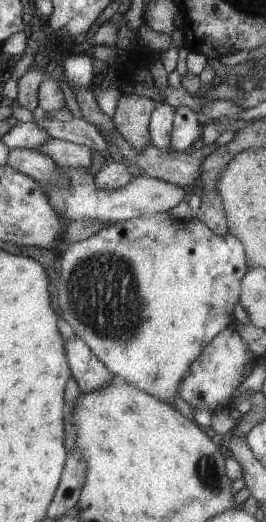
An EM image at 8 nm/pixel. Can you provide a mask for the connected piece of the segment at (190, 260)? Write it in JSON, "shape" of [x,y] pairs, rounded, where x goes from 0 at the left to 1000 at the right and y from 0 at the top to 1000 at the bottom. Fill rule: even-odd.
{"shape":[[[628,408],[500,416],[462,425],[425,427],[320,460],[252,469],[248,479],[218,492],[229,533],[218,544],[214,579],[222,579],[229,605],[267,623],[286,644],[338,665],[350,678],[361,678],[395,701],[410,703],[432,724],[643,774],[654,766],[650,757],[669,755],[665,747],[692,726],[692,716],[707,713],[711,699],[722,699],[722,693],[752,682],[797,648],[876,613],[876,590],[898,579],[898,548],[936,515],[917,466],[902,458],[868,446],[820,450],[741,414],[695,421],[650,420]]]}

